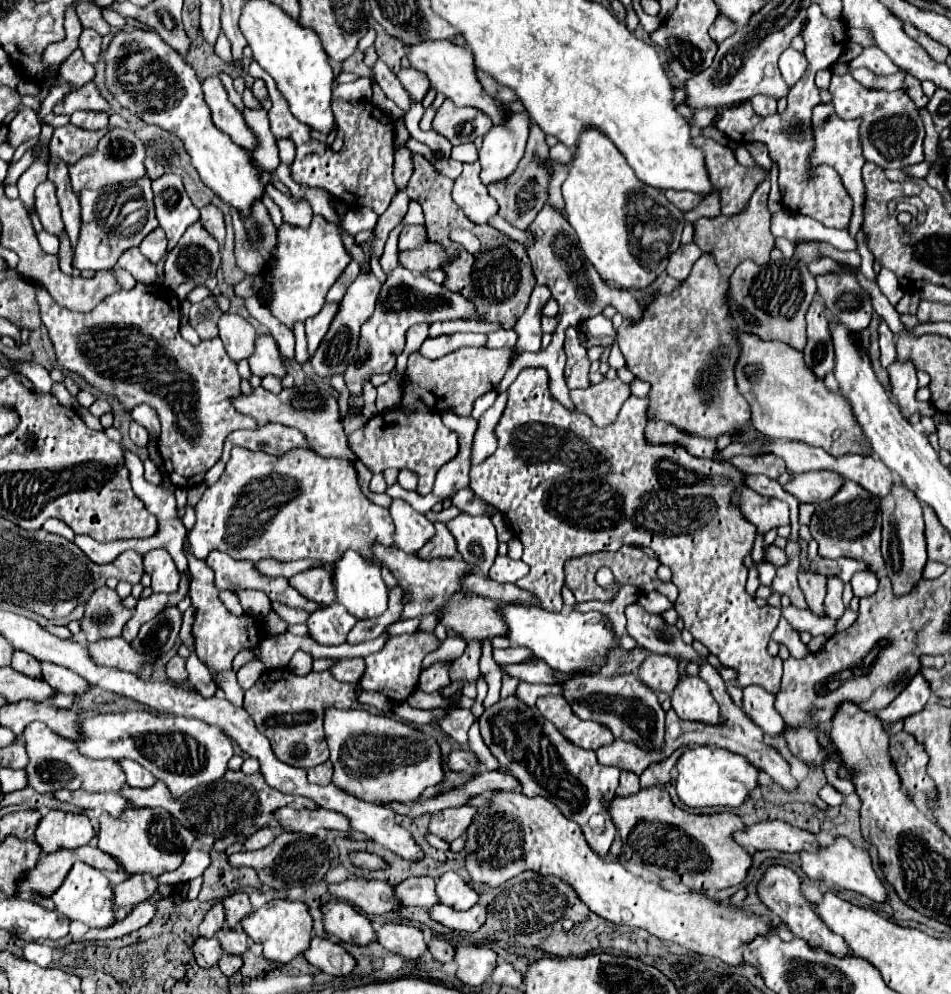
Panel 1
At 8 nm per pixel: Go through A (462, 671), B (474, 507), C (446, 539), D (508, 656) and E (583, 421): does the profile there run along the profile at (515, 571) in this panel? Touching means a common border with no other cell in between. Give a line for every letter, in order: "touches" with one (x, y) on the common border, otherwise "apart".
A: apart
B: apart
C: apart
D: apart
E: touches (528, 567)

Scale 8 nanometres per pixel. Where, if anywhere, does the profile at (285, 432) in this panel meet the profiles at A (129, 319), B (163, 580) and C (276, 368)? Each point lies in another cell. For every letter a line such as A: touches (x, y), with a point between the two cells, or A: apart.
A: touches (223, 447)
B: apart
C: apart

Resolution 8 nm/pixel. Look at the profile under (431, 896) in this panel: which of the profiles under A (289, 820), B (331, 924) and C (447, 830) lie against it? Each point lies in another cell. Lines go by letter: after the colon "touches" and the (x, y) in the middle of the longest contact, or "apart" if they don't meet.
A: apart
B: apart
C: apart

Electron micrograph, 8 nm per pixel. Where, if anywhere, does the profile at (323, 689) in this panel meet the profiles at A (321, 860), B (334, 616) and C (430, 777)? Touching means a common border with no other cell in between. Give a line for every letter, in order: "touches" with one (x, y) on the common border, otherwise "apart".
A: apart
B: apart
C: touches (324, 730)

